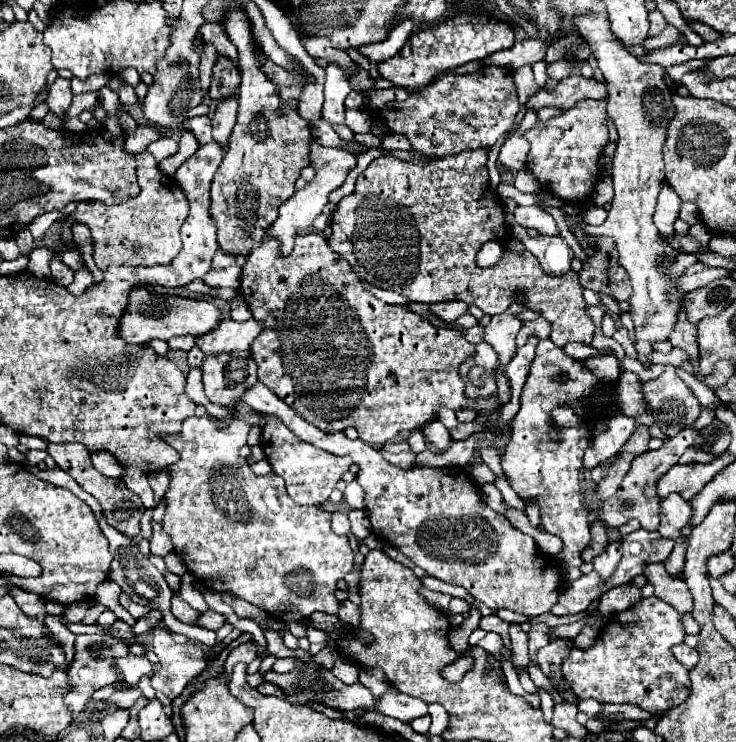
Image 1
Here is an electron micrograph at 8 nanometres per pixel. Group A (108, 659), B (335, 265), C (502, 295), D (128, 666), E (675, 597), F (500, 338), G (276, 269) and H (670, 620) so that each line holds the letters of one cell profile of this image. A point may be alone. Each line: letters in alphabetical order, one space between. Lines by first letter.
A
B G
C
D
E
F
H

